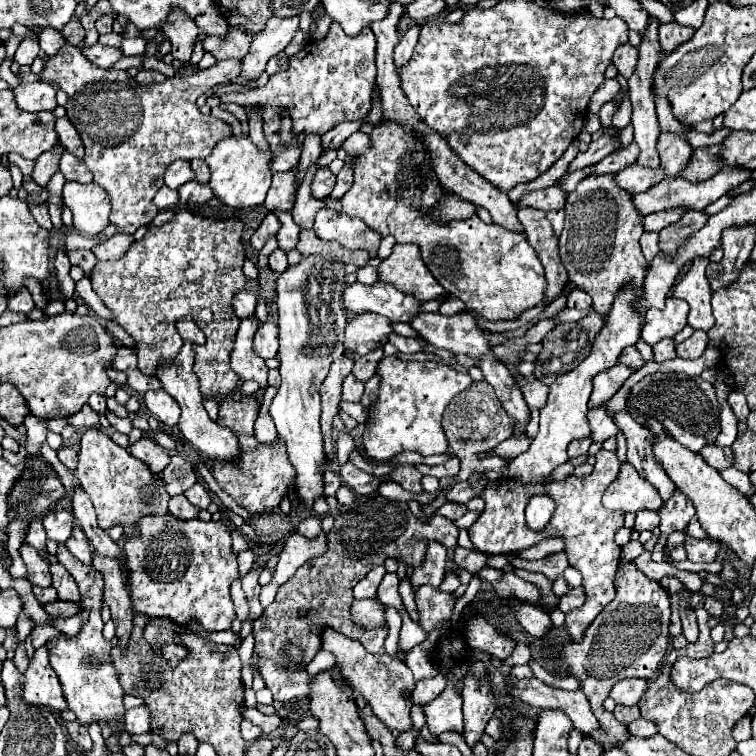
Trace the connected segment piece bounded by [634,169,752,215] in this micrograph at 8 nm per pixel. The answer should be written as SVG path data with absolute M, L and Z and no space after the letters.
M720 169L714 177L702 181L702 183L690 183L686 179L674 177L674 179L664 179L664 183L658 183L656 187L652 187L652 191L646 193L638 193L634 195L634 205L642 215L650 215L656 211L664 211L664 209L672 209L672 207L684 207L684 209L698 209L702 211L706 205L714 203L716 199L720 199L722 195L726 195L730 189L738 187L740 183L744 183L752 173L744 171L744 169Z

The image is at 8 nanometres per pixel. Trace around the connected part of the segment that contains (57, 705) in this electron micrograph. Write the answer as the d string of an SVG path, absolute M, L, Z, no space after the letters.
M36 649L26 673L24 673L24 701L30 705L44 705L52 711L68 709L62 695L62 687L48 663L48 649Z

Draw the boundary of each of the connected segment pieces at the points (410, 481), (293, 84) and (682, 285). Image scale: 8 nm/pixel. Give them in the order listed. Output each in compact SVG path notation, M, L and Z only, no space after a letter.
M398 465L396 469L392 469L388 479L402 485L404 489L408 489L412 493L422 493L422 485L420 485L422 473L414 465Z
M340 23L330 25L330 31L318 39L306 43L296 55L290 57L290 67L270 77L270 81L254 91L232 92L220 97L221 103L238 103L242 107L258 107L264 117L264 137L274 153L272 171L292 171L302 147L298 137L290 143L280 141L280 119L286 111L292 119L292 135L324 135L328 129L342 121L364 121L372 107L372 91L376 87L376 37L370 27L364 27L356 37L348 37Z
M696 259L696 263L692 263L688 273L672 289L674 297L684 299L690 305L688 325L702 331L710 331L714 327L714 317L710 309L712 291L704 275L706 265L708 265L708 259Z

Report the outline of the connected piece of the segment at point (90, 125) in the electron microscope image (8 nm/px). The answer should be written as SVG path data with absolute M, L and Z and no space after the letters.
M64 45L56 57L48 61L48 67L42 71L44 81L56 81L62 91L68 95L66 115L80 133L82 141L86 143L84 163L94 175L94 183L104 187L112 197L112 213L110 223L116 225L116 233L134 235L138 227L148 225L156 215L158 207L154 205L156 191L164 185L164 171L170 163L178 159L194 159L206 157L214 149L214 145L232 135L232 127L221 119L214 117L199 117L199 107L196 100L204 91L210 91L214 85L228 83L230 79L240 75L240 61L238 59L224 59L208 69L200 69L190 75L176 75L166 79L164 83L152 83L150 87L138 87L138 83L126 71L114 69L100 69L84 55L80 55L78 47Z

